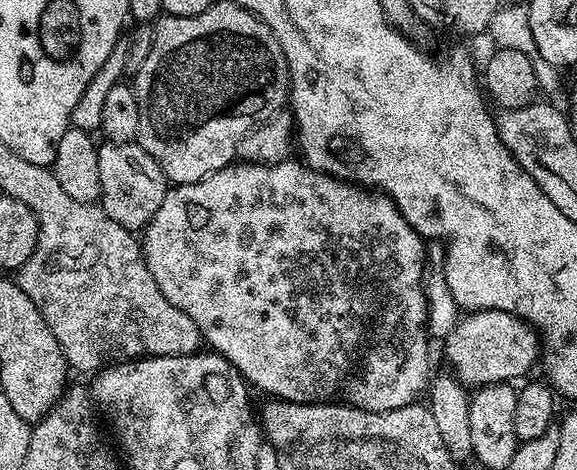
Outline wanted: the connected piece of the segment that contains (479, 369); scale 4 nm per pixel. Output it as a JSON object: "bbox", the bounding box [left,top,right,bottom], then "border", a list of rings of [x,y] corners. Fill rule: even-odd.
{"bbox":[442,310,542,388],"border":[[[473,310],[465,313],[457,321],[455,328],[448,333],[448,337],[443,339],[442,346],[444,346],[445,360],[452,365],[451,373],[468,388],[492,386],[496,382],[515,383],[517,381],[515,378],[523,379],[525,377],[523,374],[535,362],[537,365],[542,354],[542,343],[537,331],[523,322],[518,315],[501,310]]]}

